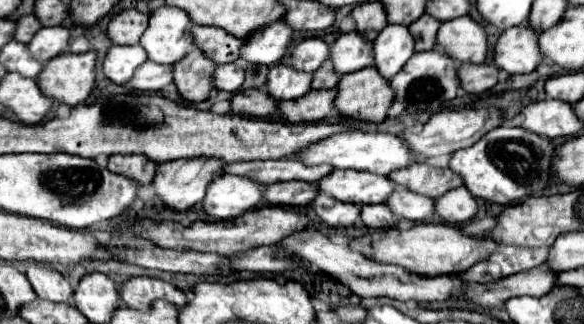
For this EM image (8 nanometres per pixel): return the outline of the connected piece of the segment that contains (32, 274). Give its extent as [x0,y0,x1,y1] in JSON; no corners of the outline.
[25,263,73,301]

